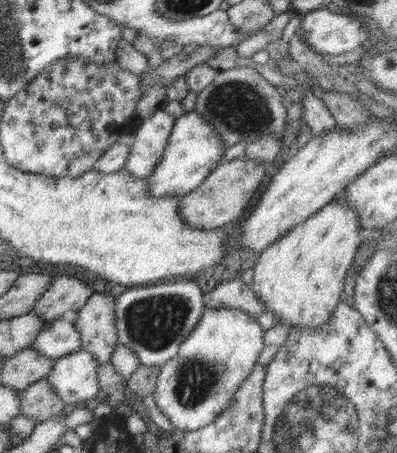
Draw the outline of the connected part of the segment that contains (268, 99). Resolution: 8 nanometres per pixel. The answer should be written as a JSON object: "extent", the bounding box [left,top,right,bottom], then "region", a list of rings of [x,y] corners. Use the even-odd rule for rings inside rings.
{"extent":[194,66,286,147],"region":[[[237,66],[220,70],[213,83],[207,85],[197,95],[194,110],[212,125],[229,147],[237,143],[253,143],[262,137],[273,134],[282,145],[286,127],[286,110],[283,106],[283,93],[271,85],[254,67]]]}

